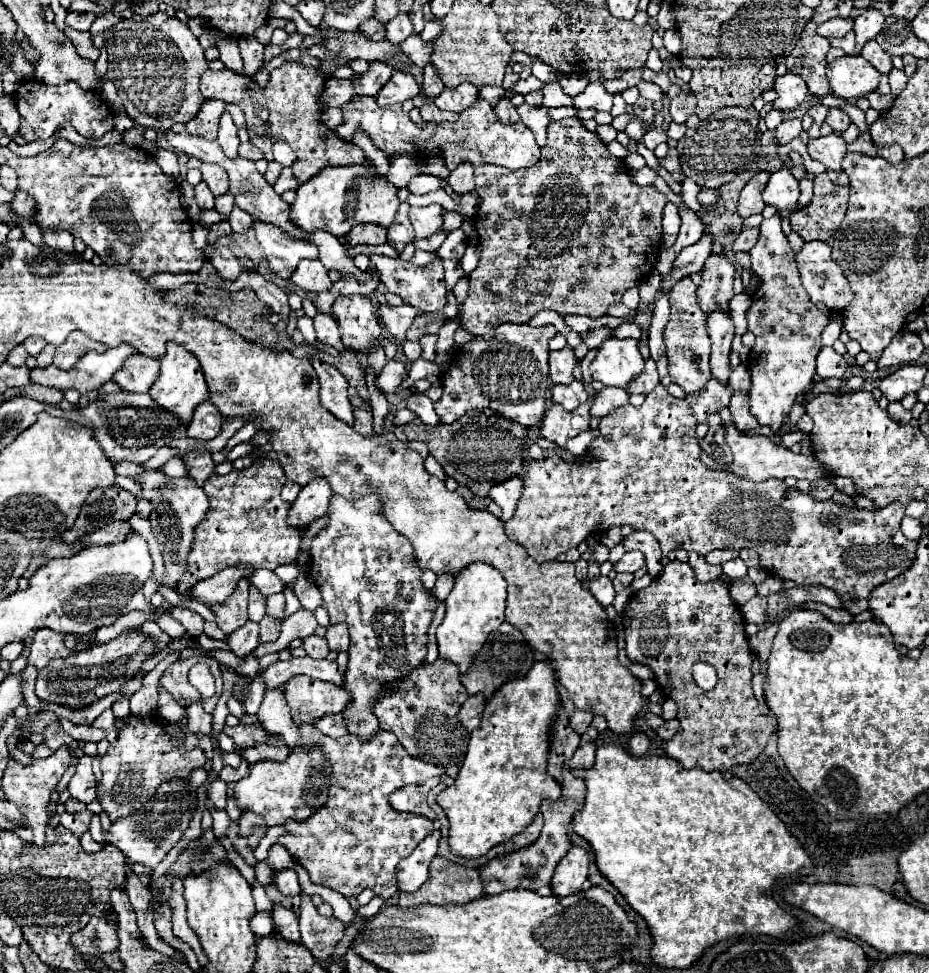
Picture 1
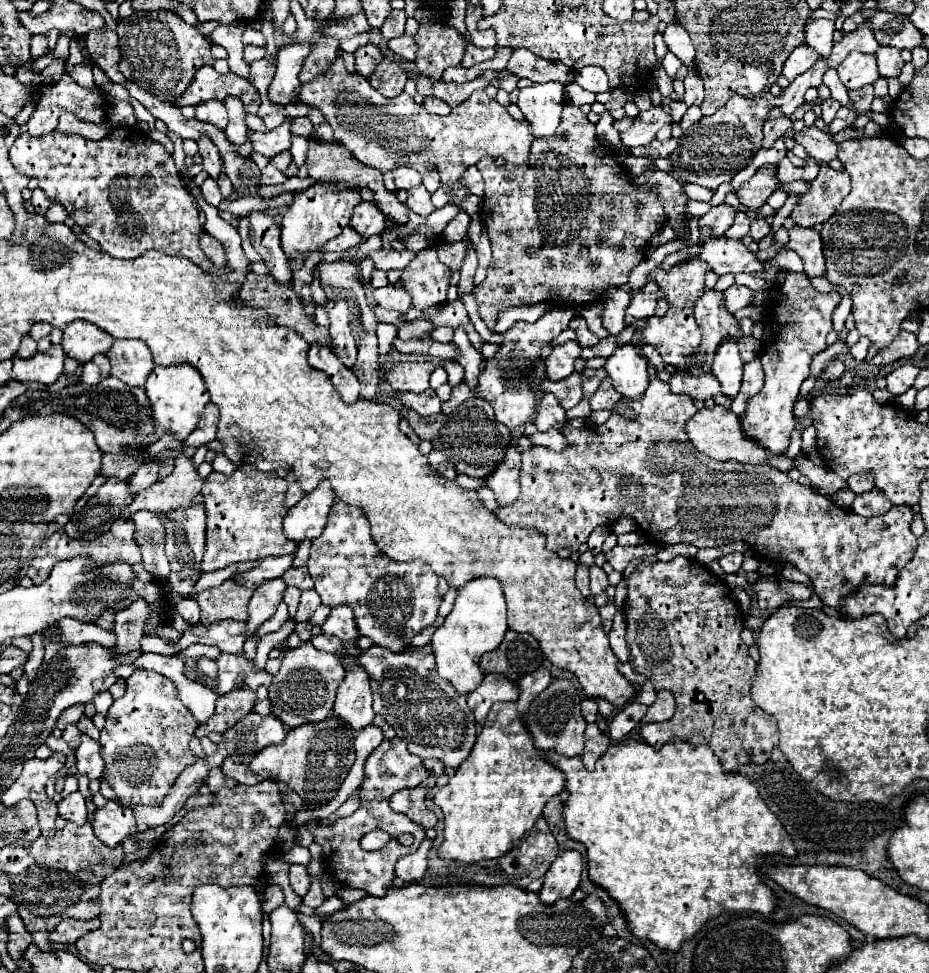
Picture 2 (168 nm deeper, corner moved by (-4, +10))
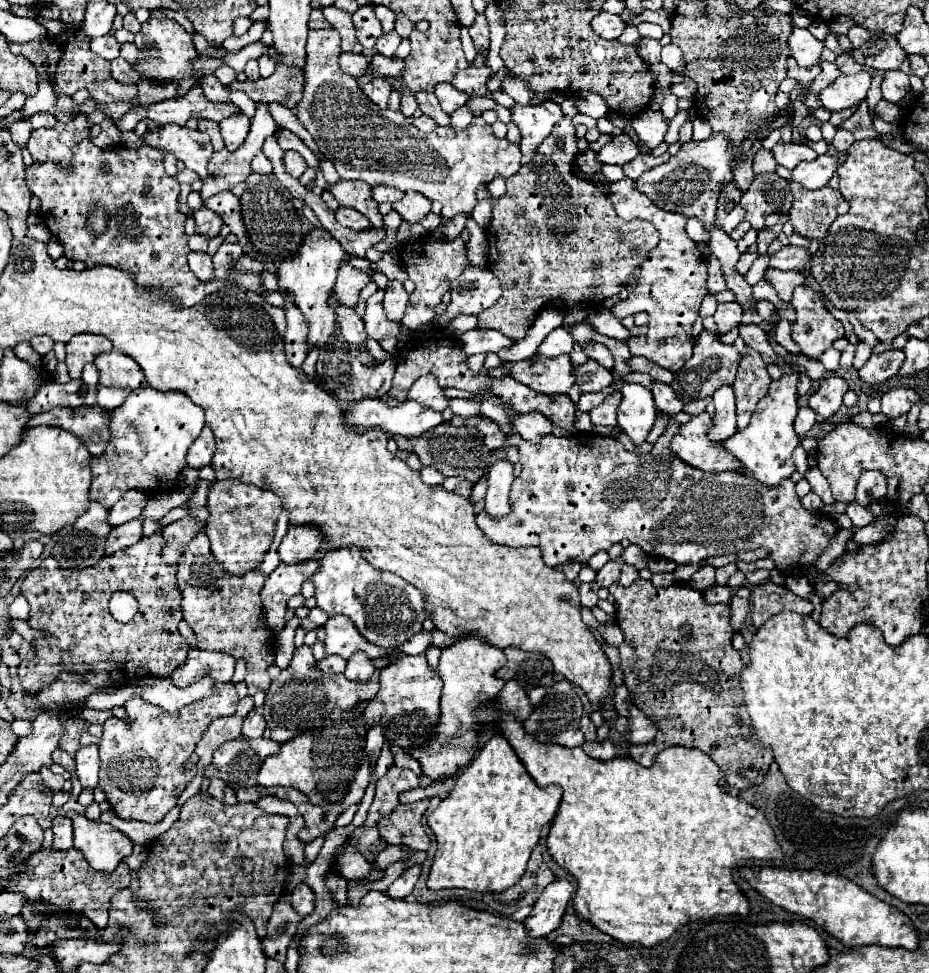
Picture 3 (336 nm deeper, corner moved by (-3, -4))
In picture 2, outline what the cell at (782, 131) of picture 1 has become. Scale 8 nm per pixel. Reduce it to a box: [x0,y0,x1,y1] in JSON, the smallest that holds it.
[762,117,792,149]

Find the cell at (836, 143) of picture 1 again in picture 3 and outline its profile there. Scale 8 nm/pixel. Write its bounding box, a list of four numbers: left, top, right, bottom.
[771,143,817,169]

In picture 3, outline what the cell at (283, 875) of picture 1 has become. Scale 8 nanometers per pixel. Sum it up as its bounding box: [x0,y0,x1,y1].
[291,883,315,915]

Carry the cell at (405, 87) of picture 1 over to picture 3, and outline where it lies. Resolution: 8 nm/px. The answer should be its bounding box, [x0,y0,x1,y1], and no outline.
[361,77,393,109]

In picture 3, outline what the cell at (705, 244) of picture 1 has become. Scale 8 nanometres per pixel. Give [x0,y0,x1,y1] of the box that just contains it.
[715,183,743,233]

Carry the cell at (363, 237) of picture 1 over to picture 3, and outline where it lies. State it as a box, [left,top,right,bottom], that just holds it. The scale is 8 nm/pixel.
[335,207,371,231]

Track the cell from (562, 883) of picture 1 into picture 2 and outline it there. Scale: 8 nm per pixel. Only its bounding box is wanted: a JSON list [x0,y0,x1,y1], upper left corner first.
[538,851,582,905]

